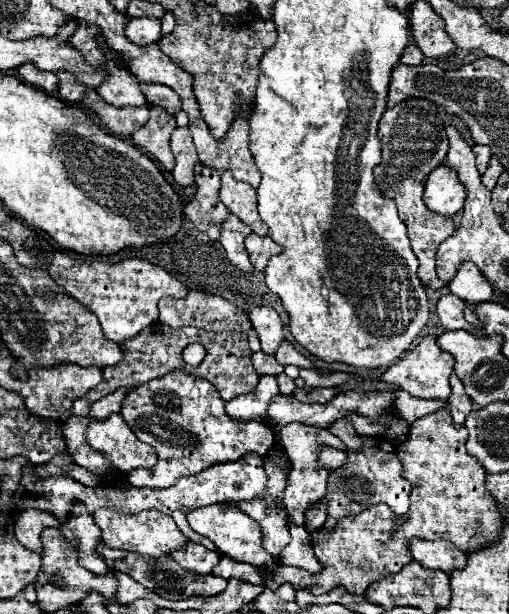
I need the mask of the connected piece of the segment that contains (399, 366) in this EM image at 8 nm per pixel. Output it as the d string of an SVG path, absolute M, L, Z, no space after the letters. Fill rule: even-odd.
M424 336L414 350L406 352L394 366L390 366L382 374L382 380L400 388L400 390L406 390L408 394L412 394L416 398L444 398L444 400L448 400L448 394L450 394L448 376L452 374L452 368L454 368L454 358L448 352L440 350L436 336Z

